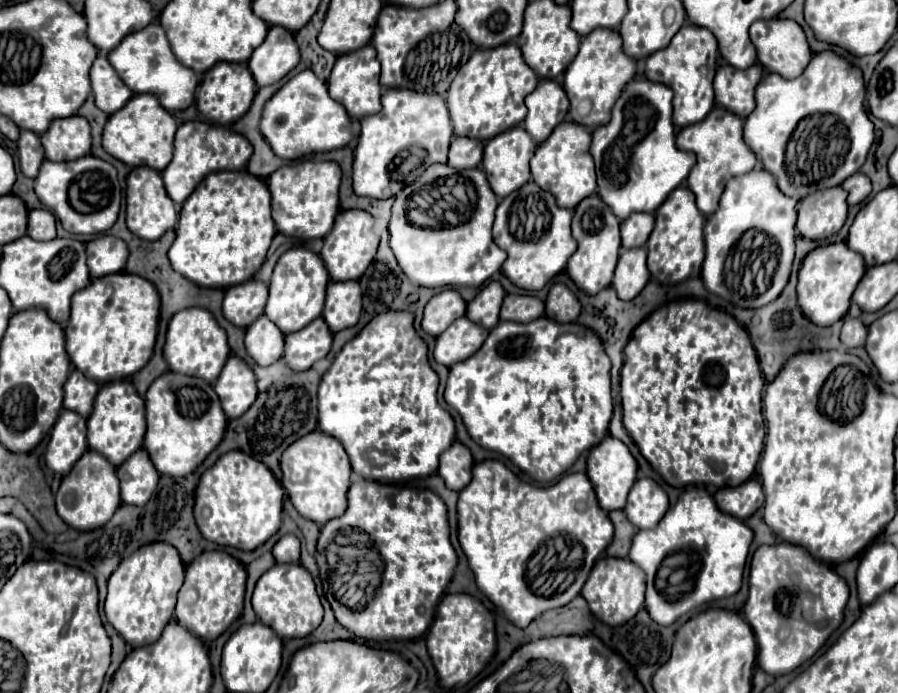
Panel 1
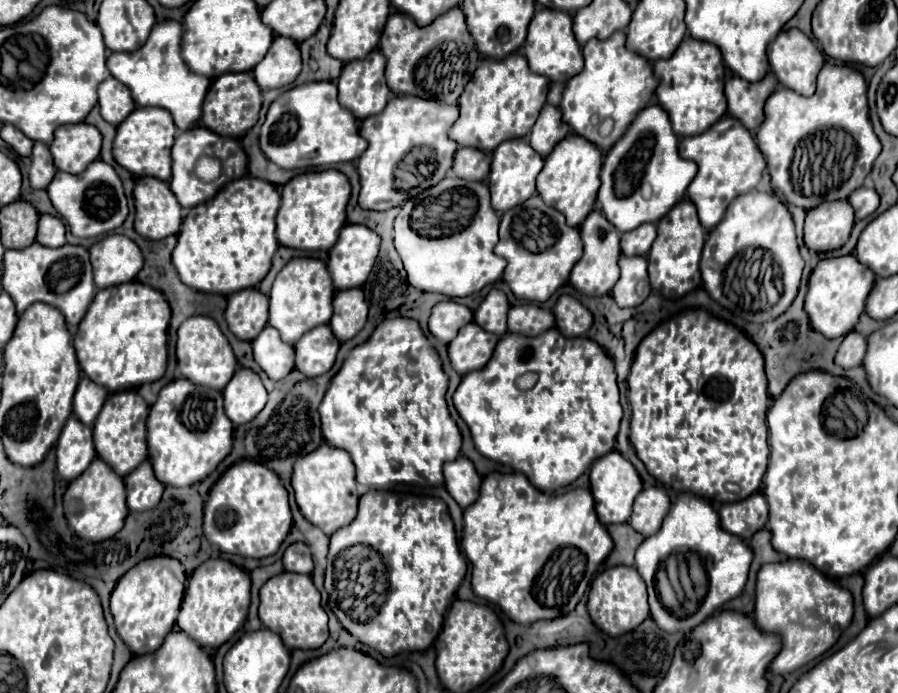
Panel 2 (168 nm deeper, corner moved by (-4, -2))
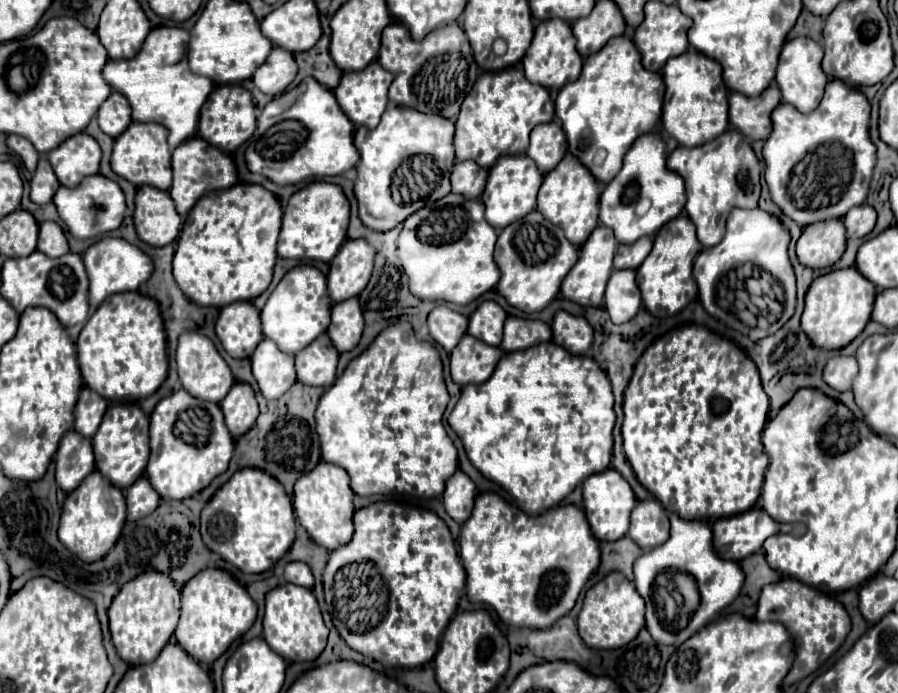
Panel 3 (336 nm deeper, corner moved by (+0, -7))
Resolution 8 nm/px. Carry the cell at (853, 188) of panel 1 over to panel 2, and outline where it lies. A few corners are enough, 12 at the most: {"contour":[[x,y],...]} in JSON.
{"contour":[[860,187],[848,197],[856,219],[876,211],[880,195],[872,187]]}

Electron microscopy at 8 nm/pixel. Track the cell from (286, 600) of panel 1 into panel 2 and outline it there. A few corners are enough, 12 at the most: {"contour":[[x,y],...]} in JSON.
{"contour":[[280,573],[260,589],[260,621],[288,649],[328,639],[310,575]]}

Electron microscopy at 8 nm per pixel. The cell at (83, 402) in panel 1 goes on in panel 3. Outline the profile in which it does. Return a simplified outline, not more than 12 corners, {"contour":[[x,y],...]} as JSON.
{"contour":[[84,386],[74,410],[76,432],[92,438],[108,402]]}

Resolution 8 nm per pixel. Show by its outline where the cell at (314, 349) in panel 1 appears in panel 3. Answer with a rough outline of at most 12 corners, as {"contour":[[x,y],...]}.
{"contour":[[328,334],[296,354],[298,382],[328,388],[338,352]]}

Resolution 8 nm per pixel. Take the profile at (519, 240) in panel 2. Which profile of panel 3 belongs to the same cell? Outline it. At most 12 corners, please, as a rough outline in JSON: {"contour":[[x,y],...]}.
{"contour":[[532,212],[500,232],[498,292],[532,314],[556,298],[578,248]]}

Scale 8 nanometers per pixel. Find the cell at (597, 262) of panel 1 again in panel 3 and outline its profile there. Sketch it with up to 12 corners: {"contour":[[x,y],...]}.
{"contour":[[598,226],[564,278],[562,296],[602,306],[616,238]]}

